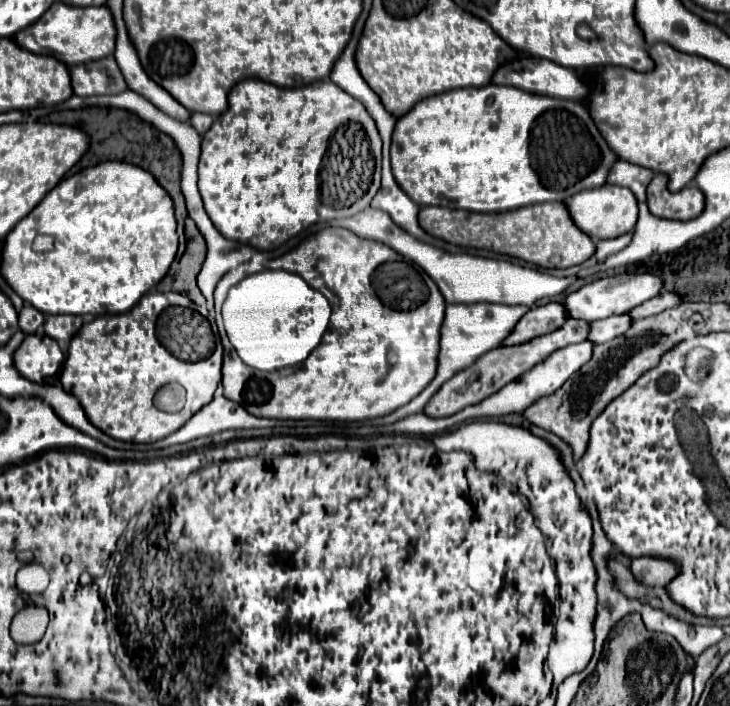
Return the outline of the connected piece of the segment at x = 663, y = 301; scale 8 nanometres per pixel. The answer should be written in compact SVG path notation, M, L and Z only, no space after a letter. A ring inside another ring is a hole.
M660 292L656 298L650 298L646 302L642 302L640 306L632 308L628 312L628 316L632 320L638 320L638 318L648 318L648 316L654 316L654 314L660 314L664 312L666 308L672 308L680 302L680 298L676 294L670 294L670 292Z

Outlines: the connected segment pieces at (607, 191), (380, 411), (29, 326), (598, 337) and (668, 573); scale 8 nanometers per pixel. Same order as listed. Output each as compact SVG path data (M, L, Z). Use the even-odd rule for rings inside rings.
M610 184L594 190L584 190L582 194L574 194L574 198L566 198L564 206L568 208L572 222L592 240L606 240L606 238L616 238L618 234L632 232L638 218L638 202L634 194L626 188Z
M324 228L310 234L314 238L314 258L306 250L302 266L320 272L322 284L320 292L328 298L332 306L330 326L322 338L322 344L306 358L304 368L274 370L270 374L246 366L232 348L224 352L222 366L222 386L224 396L232 402L244 406L250 414L262 418L290 418L290 420L368 420L394 412L396 408L408 404L418 392L422 392L428 382L432 382L438 364L438 342L440 326L444 320L446 302L430 276L422 268L414 266L388 248L382 242L366 240L356 236L346 228Z
M26 304L22 310L20 310L20 328L24 334L34 334L42 328L42 322L44 322L44 314L40 310L36 310L34 306Z
M626 314L622 316L610 316L606 320L598 320L594 324L590 324L590 334L586 340L590 340L592 344L604 344L620 334L624 334L630 328L630 318Z
M640 556L632 560L632 574L646 586L666 586L674 574L678 574L678 566L670 562L670 558L650 558Z

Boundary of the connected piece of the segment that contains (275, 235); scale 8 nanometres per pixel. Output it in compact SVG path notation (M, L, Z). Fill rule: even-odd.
M248 78L230 90L228 110L214 120L202 138L198 188L210 220L224 238L258 250L274 250L310 224L348 218L368 208L380 188L380 150L380 134L366 108L328 78L304 88L280 88L258 78ZM348 122L356 122L364 128L368 148L354 150L354 146L350 146L348 156L346 152L336 152L344 156L328 156L332 136Z

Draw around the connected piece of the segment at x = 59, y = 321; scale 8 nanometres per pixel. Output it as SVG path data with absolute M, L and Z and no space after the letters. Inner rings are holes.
M58 314L58 316L46 316L44 322L44 334L54 340L70 340L80 328L82 328L82 316Z

